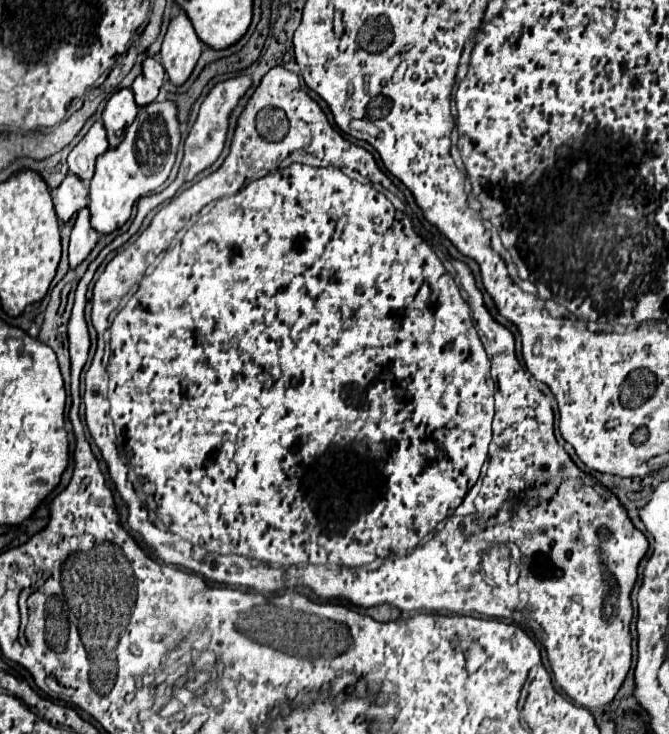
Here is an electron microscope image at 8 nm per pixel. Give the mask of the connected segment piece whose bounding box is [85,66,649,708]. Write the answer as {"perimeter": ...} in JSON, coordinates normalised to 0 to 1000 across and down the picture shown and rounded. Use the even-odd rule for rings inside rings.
{"perimeter":[[[408,90],[408,93],[405,93],[405,95],[390,106],[390,112],[387,112],[387,117],[381,120],[378,131],[372,134],[366,150],[363,150],[360,158],[354,161],[354,174],[351,174],[351,183],[348,183],[345,204],[342,204],[339,215],[333,218],[330,229],[321,232],[318,237],[306,240],[303,245],[297,245],[297,251],[288,251],[286,256],[274,259],[274,262],[271,262],[268,267],[262,267],[250,281],[244,281],[244,283],[229,294],[223,311],[217,311],[217,313],[211,316],[211,322],[202,327],[202,332],[196,332],[196,335],[187,338],[184,343],[172,346],[172,351],[157,362],[154,373],[151,373],[148,381],[142,384],[142,392],[139,392],[139,425],[136,425],[136,436],[139,436],[139,444],[142,444],[142,450],[145,450],[148,463],[154,463],[157,450],[166,444],[163,439],[166,439],[169,425],[175,425],[175,420],[181,420],[187,401],[193,401],[193,395],[196,395],[202,387],[208,387],[208,381],[214,379],[211,387],[208,387],[208,392],[205,392],[205,398],[202,398],[202,401],[190,409],[190,414],[175,425],[175,431],[172,431],[172,436],[169,436],[169,444],[166,444],[166,488],[163,488],[163,499],[160,499],[160,507],[163,507],[163,534],[158,531],[161,526],[161,511],[158,510],[158,501],[152,492],[157,473],[155,465],[146,465],[145,478],[142,480],[135,501],[127,510],[127,575],[130,583],[133,583],[133,589],[136,589],[139,602],[145,605],[145,610],[151,613],[151,619],[154,619],[154,624],[157,624],[157,629],[160,629],[163,651],[166,651],[166,657],[172,659],[175,673],[178,673],[181,681],[190,687],[190,695],[193,695],[193,700],[190,700],[190,714],[193,714],[193,719],[196,719],[199,725],[205,725],[205,728],[217,736],[220,747],[226,747],[226,749],[235,755],[238,763],[244,763],[244,766],[250,766],[250,768],[274,771],[274,774],[280,774],[280,777],[288,777],[288,779],[306,785],[306,787],[315,790],[315,793],[324,793],[324,796],[363,798],[363,801],[378,804],[378,807],[387,807],[387,809],[411,809],[411,807],[420,807],[420,804],[438,804],[438,801],[453,798],[453,801],[462,801],[474,815],[486,815],[486,817],[522,817],[528,826],[540,826],[540,828],[555,828],[555,826],[564,826],[564,823],[584,823],[584,826],[590,826],[590,828],[596,828],[596,831],[608,831],[608,834],[611,834],[611,831],[674,831],[674,835],[677,837],[704,837],[713,834],[732,842],[761,842],[761,845],[770,845],[770,847],[776,847],[776,850],[782,850],[782,845],[792,845],[789,851],[801,860],[803,864],[809,866],[813,865],[812,872],[815,871],[815,875],[812,875],[812,880],[815,880],[815,886],[818,886],[818,896],[821,896],[821,905],[824,905],[827,921],[830,921],[833,932],[842,937],[842,943],[848,943],[848,948],[857,951],[865,962],[874,962],[874,965],[901,965],[901,962],[907,962],[907,959],[919,951],[922,940],[928,937],[928,932],[931,932],[931,926],[934,926],[934,921],[937,921],[937,916],[940,916],[940,910],[943,910],[943,864],[940,864],[943,839],[946,839],[943,807],[946,807],[949,793],[952,793],[952,774],[955,774],[955,766],[961,763],[961,757],[964,757],[967,749],[970,749],[970,736],[967,736],[967,730],[964,730],[958,722],[952,722],[952,719],[946,717],[946,711],[943,711],[943,706],[940,706],[940,700],[937,700],[937,692],[928,687],[928,681],[925,681],[919,673],[913,673],[913,670],[910,670],[910,673],[898,673],[898,670],[892,670],[886,662],[874,659],[874,654],[871,654],[871,651],[874,651],[874,643],[868,643],[868,640],[859,635],[859,629],[854,627],[854,621],[845,616],[845,610],[833,605],[830,591],[827,591],[827,556],[824,552],[828,544],[827,537],[815,523],[800,518],[777,496],[776,490],[773,490],[773,485],[770,485],[770,458],[767,458],[767,452],[764,452],[758,444],[746,441],[746,439],[737,433],[737,428],[731,425],[731,420],[725,417],[725,411],[722,411],[722,401],[719,401],[719,395],[716,395],[713,387],[710,387],[710,376],[707,376],[704,365],[701,365],[695,357],[689,357],[689,354],[677,354],[677,357],[674,357],[677,365],[680,365],[680,371],[683,371],[683,381],[686,381],[686,387],[689,387],[689,395],[692,395],[692,401],[695,401],[695,406],[701,413],[698,414],[698,411],[692,409],[692,403],[689,403],[683,387],[680,387],[680,379],[665,368],[665,362],[662,362],[662,357],[656,354],[656,349],[650,346],[647,335],[644,335],[635,324],[629,324],[629,322],[620,316],[613,296],[602,292],[602,289],[596,289],[596,286],[593,286],[593,283],[590,283],[590,281],[587,281],[587,278],[584,278],[584,275],[581,275],[570,262],[564,262],[564,259],[558,256],[555,248],[546,248],[546,251],[543,251],[543,248],[534,248],[534,245],[522,243],[519,237],[513,237],[513,234],[510,234],[513,226],[519,226],[519,229],[525,229],[525,232],[534,232],[540,240],[552,243],[555,248],[572,248],[572,251],[578,253],[578,245],[581,245],[581,243],[578,243],[575,234],[567,232],[567,226],[561,223],[558,213],[555,213],[546,202],[531,199],[528,193],[516,191],[516,188],[513,188],[513,185],[510,185],[510,183],[507,183],[507,180],[504,180],[492,166],[489,166],[489,161],[486,161],[480,144],[477,144],[477,142],[474,142],[474,139],[471,139],[459,125],[456,125],[456,120],[450,117],[447,104],[438,101],[435,95],[429,95],[426,90]],[[393,147],[417,147],[417,150],[429,153],[432,180],[426,183],[426,188],[420,188],[420,191],[396,191],[396,188],[387,183],[387,177],[384,177],[384,166],[381,166],[381,158],[384,158],[384,153],[393,150]],[[438,204],[456,204],[456,207],[465,207],[465,210],[471,210],[477,218],[486,218],[492,226],[486,226],[486,229],[483,229],[483,226],[480,226],[480,229],[468,229],[468,226],[456,226],[456,223],[447,223],[447,221],[435,221],[429,229],[414,229],[414,223],[417,223],[417,221],[420,221],[432,207],[438,207]],[[381,232],[405,232],[405,234],[402,234],[399,240],[393,240],[393,243],[375,245],[375,243],[381,240]],[[321,270],[330,270],[330,272],[327,272],[327,275],[324,275],[324,278],[321,278],[321,281],[318,281],[306,294],[300,294],[300,297],[297,297],[297,300],[294,300],[294,302],[291,302],[291,305],[277,316],[277,322],[274,322],[274,327],[271,327],[268,332],[262,332],[259,338],[253,338],[253,341],[247,343],[244,354],[235,360],[235,365],[232,365],[226,373],[214,376],[217,368],[220,368],[220,362],[232,354],[235,346],[241,346],[241,343],[256,332],[256,327],[259,327],[262,319],[277,308],[277,302],[280,302],[288,292],[294,292],[303,281],[309,281],[315,272],[321,272]],[[734,508],[743,508],[743,537],[740,537],[740,520],[737,520],[737,515],[734,515]],[[728,624],[731,624],[731,629],[749,629],[749,646],[761,646],[761,657],[767,657],[767,668],[761,668],[761,673],[752,673],[752,681],[758,681],[758,676],[767,676],[767,687],[776,687],[773,695],[767,698],[761,714],[758,714],[761,736],[755,733],[755,728],[749,728],[749,722],[743,722],[743,728],[746,728],[746,730],[743,730],[743,738],[770,738],[770,741],[776,744],[776,749],[779,749],[779,760],[776,760],[776,768],[773,768],[773,771],[776,771],[776,787],[773,787],[770,796],[762,797],[762,802],[761,798],[752,798],[755,793],[761,793],[755,785],[731,782],[731,779],[722,777],[722,768],[719,768],[719,760],[722,760],[725,749],[728,749],[728,747],[734,744],[734,738],[740,736],[740,733],[737,733],[740,725],[737,725],[737,722],[728,722],[728,719],[719,719],[719,717],[716,717],[716,708],[713,708],[710,703],[692,703],[692,706],[689,706],[689,703],[674,703],[677,695],[680,695],[680,692],[692,684],[692,678],[698,676],[701,665],[713,657],[716,643],[719,643],[719,635],[725,632]],[[812,651],[821,651],[821,657],[833,659],[833,668],[824,665],[824,670],[821,670],[821,668],[818,668],[818,670],[806,670],[806,676],[803,676],[803,668],[809,668],[809,662],[815,662]],[[782,670],[794,676],[791,681],[803,678],[806,684],[803,684],[803,687],[791,687],[791,681],[788,681],[788,684],[779,684],[779,673],[782,673]],[[668,703],[674,703],[674,706],[662,714],[662,719],[653,722],[653,725],[647,728],[644,736],[638,736],[635,741],[626,741],[626,738],[632,737],[632,733],[635,733],[638,728],[644,728],[644,725],[653,719],[653,714],[656,714],[659,708],[665,708]],[[561,763],[575,763],[575,766],[572,766],[572,768],[570,768],[570,771],[562,777],[556,777],[553,768],[555,766],[561,766]]]}

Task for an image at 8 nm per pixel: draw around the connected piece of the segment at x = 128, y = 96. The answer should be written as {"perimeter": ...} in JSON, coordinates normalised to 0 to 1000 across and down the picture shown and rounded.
{"perimeter":[[[181,120],[178,125],[172,125],[163,134],[151,161],[157,166],[166,199],[175,199],[181,193],[181,185],[184,185],[187,174],[196,172],[205,150],[208,150],[208,144],[205,144],[205,139],[199,134],[199,123],[196,120]]]}

